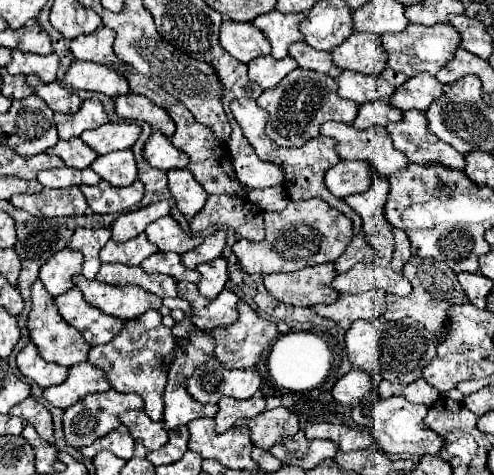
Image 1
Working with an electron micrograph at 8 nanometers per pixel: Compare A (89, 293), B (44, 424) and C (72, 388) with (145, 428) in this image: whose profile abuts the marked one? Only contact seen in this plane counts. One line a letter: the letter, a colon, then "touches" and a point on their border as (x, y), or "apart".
A: apart
B: apart
C: apart

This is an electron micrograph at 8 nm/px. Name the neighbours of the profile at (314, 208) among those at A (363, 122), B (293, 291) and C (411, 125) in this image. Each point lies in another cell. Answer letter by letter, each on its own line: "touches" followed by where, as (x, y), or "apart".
A: apart
B: touches (298, 269)
C: apart

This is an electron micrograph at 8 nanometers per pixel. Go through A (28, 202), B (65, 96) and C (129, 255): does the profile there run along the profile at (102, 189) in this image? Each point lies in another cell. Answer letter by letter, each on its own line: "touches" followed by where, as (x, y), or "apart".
A: touches (85, 198)
B: apart
C: apart

